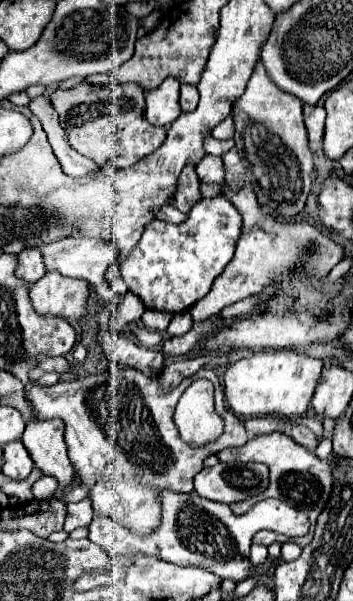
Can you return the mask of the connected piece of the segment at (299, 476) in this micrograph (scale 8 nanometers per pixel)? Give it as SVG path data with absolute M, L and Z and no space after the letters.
M273 432L273 434L263 434L263 436L255 436L253 440L249 440L243 448L227 448L217 453L218 459L226 464L248 464L250 462L263 462L269 466L271 476L269 476L269 488L267 492L263 492L263 496L255 496L251 500L243 500L237 504L231 504L233 514L245 514L253 504L265 500L265 498L279 498L285 504L303 510L309 516L311 522L311 530L309 534L305 534L303 538L295 538L295 542L305 548L311 540L313 540L313 530L315 530L315 520L321 514L321 510L325 508L325 504L329 502L331 490L333 490L333 472L335 466L327 464L323 460L317 458L317 454L309 452L307 448L299 446L297 442L293 442L289 436L281 434L281 432Z

